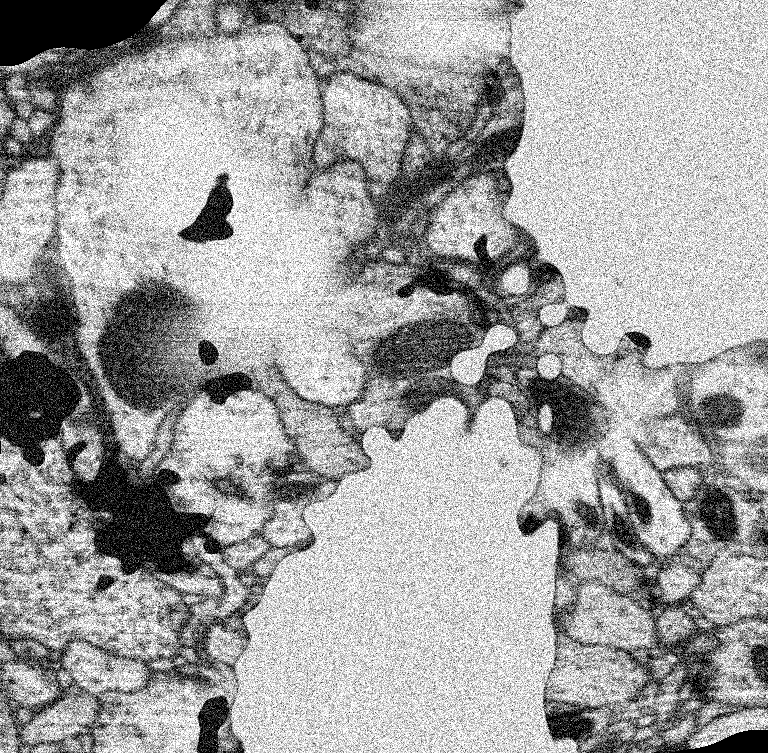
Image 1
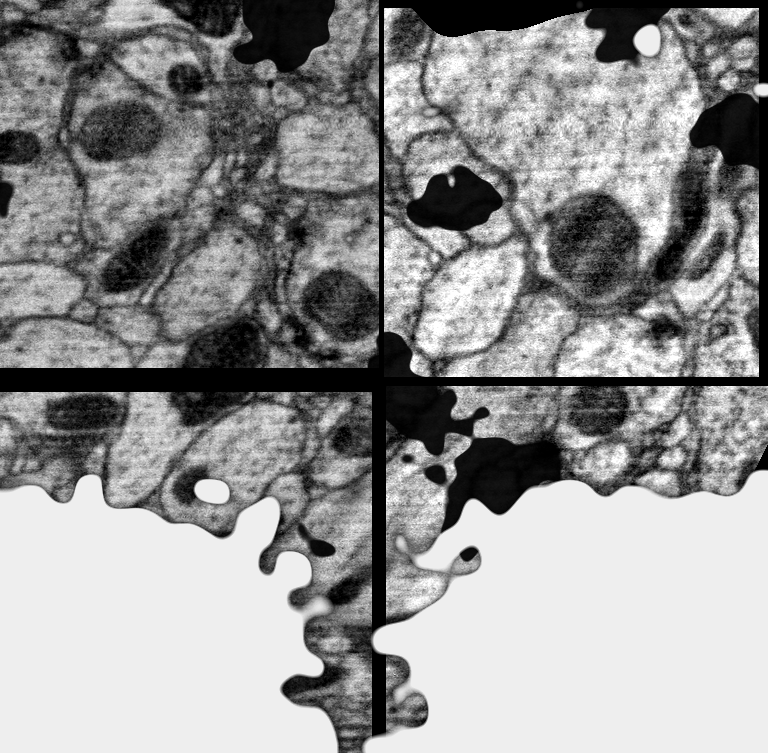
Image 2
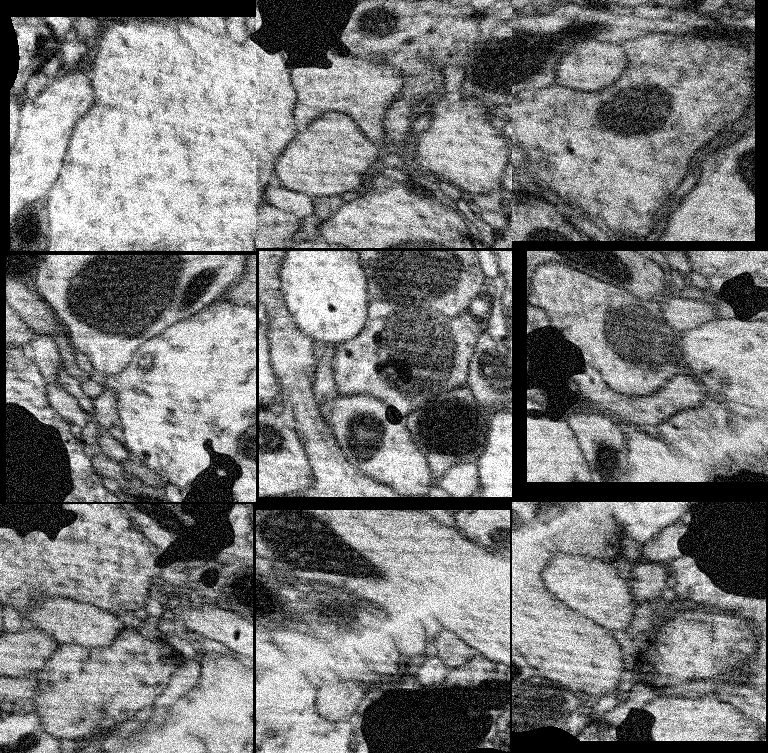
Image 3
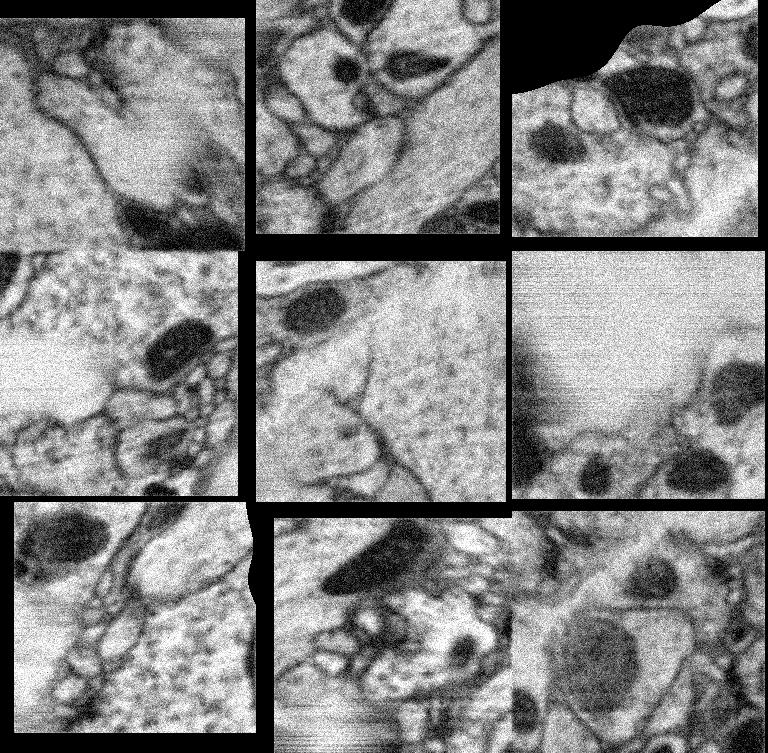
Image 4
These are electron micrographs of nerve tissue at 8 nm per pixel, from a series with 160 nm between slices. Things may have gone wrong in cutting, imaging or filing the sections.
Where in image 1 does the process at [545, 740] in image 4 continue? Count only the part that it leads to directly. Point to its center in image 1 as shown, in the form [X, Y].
[683, 482]

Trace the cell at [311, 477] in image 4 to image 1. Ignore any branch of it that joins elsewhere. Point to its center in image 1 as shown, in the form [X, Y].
[339, 211]

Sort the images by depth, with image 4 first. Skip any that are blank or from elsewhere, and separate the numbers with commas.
4, 3, 1, 2

